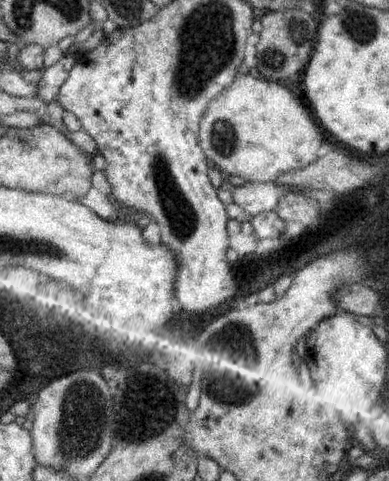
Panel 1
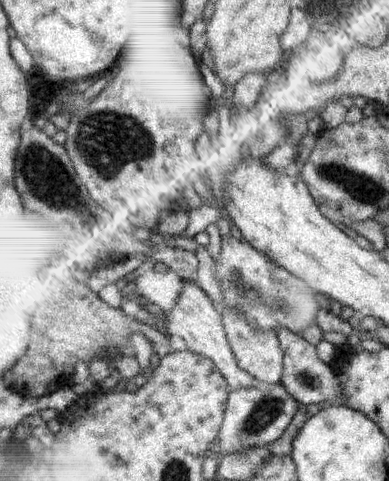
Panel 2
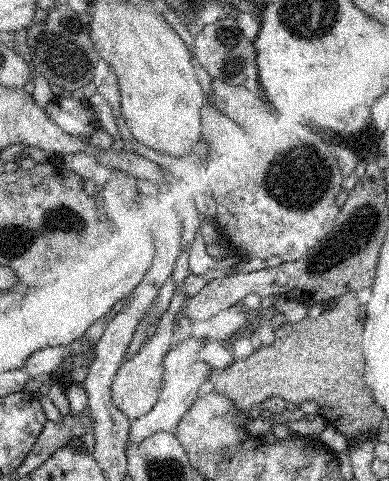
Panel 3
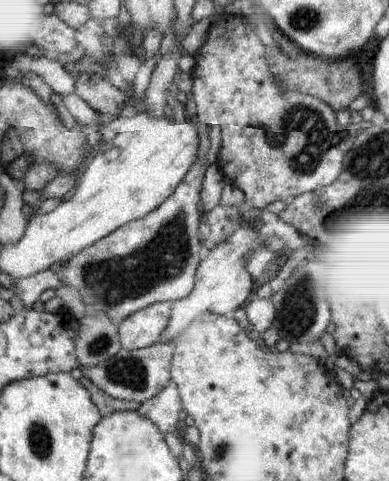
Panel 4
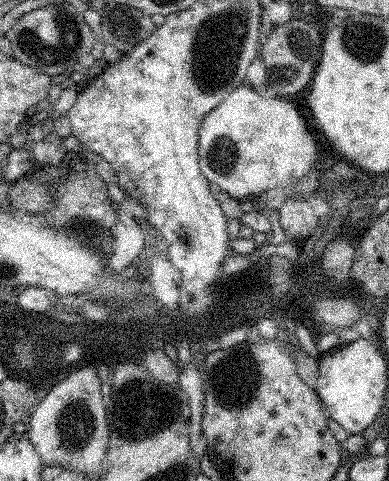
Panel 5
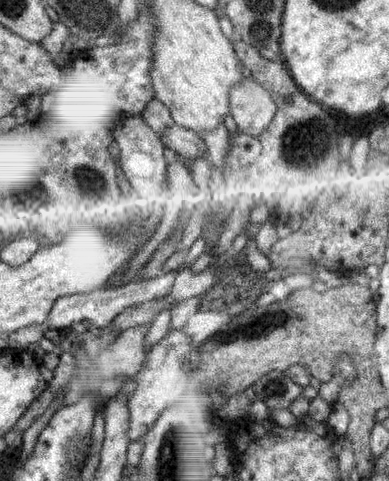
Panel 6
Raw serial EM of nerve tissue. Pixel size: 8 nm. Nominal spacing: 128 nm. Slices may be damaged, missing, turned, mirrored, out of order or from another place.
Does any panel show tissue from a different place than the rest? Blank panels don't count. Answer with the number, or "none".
none

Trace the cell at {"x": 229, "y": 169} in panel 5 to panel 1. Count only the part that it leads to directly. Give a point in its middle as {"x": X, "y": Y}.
{"x": 256, "y": 132}

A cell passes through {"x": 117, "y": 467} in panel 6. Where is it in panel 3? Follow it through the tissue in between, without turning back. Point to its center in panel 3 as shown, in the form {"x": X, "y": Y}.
{"x": 111, "y": 429}

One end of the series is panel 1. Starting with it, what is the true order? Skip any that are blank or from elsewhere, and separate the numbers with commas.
1, 5, 6, 3, 2, 4

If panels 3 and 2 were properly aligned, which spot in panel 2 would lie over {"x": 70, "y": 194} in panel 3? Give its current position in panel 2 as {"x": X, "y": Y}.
{"x": 313, "y": 149}

